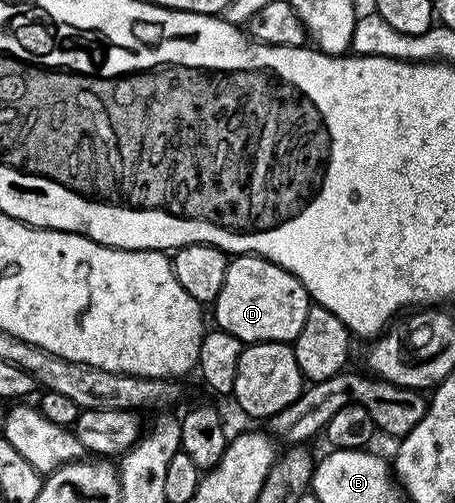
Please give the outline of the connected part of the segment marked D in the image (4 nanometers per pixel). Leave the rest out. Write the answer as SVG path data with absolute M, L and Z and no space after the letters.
M236 254L228 261L226 279L214 305L215 327L234 334L245 342L295 341L310 307L310 297L302 282L292 272L270 262L264 256Z

